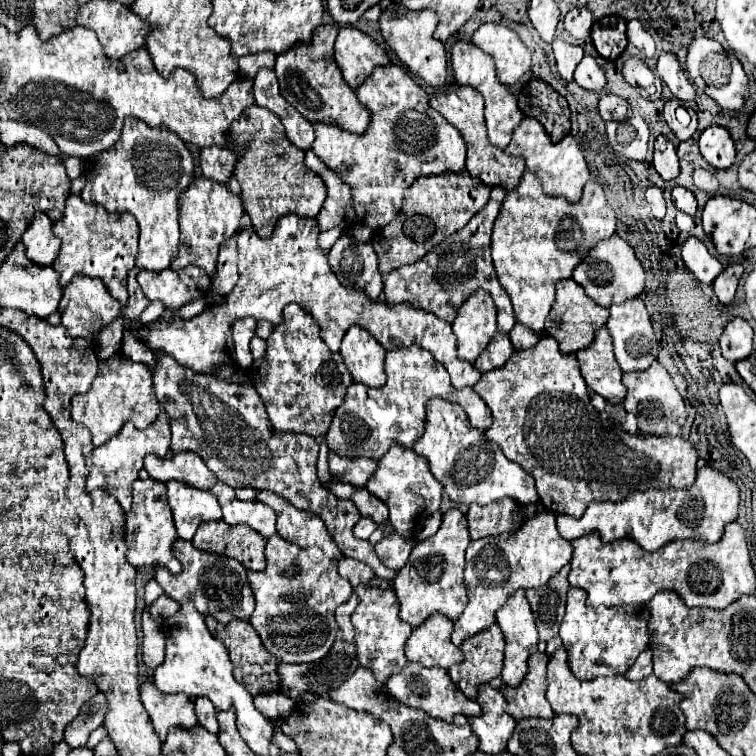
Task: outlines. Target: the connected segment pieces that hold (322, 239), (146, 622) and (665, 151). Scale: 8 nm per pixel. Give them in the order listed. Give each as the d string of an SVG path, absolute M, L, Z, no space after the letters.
M335 228L335 230L321 232L321 234L319 234L319 246L321 246L323 250L329 250L331 244L333 244L333 242L343 234L343 232L347 232L347 230L339 230L339 228Z
M143 610L141 626L143 626L143 652L141 652L143 662L149 668L157 668L165 658L165 636L157 626L157 622L151 618L149 610Z
M665 136L655 140L653 166L663 180L675 180L679 176L679 158L675 154L675 146Z

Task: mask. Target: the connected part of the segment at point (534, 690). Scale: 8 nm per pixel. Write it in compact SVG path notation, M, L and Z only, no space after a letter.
M535 652L529 658L529 672L525 674L525 680L517 688L505 688L503 684L497 686L499 692L505 696L505 710L515 718L523 720L527 716L539 716L539 718L551 718L553 710L545 698L547 690L547 656L543 652Z

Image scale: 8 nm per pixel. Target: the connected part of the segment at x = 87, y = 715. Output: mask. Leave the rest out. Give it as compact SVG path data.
M97 694L93 696L91 700L87 700L79 712L79 716L67 724L65 728L65 742L71 746L71 748L77 748L77 746L85 746L89 734L101 726L103 722L103 716L105 716L105 696Z

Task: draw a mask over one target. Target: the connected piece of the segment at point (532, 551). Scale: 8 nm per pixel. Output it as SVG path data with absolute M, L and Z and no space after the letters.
M545 510L533 518L527 518L523 526L517 528L517 532L511 532L511 536L487 536L481 540L471 540L465 564L465 586L469 604L463 610L461 618L455 620L451 636L453 644L459 646L465 638L489 628L495 622L495 612L517 588L527 590L543 586L565 564L569 564L571 552L571 544L557 532L555 514Z

